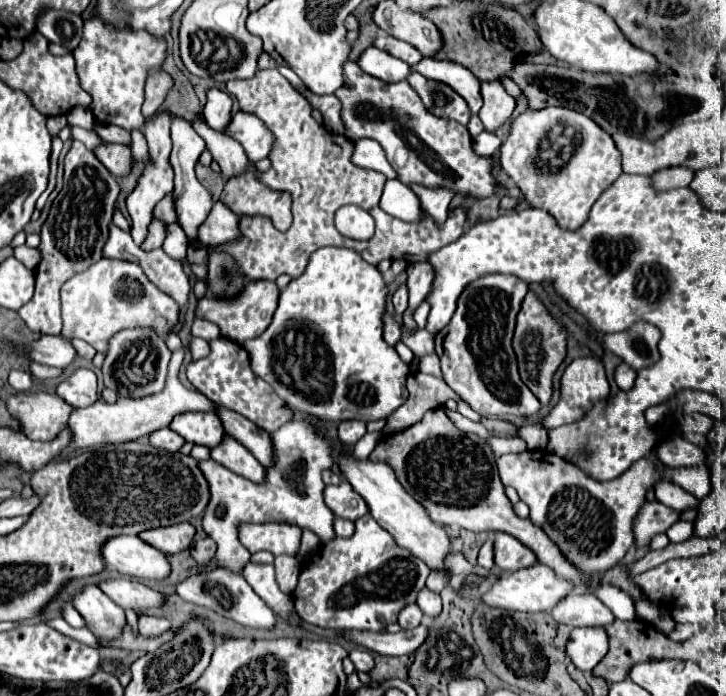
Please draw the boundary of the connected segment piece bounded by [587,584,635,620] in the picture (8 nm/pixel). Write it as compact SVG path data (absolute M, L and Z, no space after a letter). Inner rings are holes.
M595 584L595 588L587 588L587 592L595 594L601 602L605 602L617 620L631 620L635 618L635 606L633 606L633 600L621 590L617 590L617 586L601 586L601 584Z

